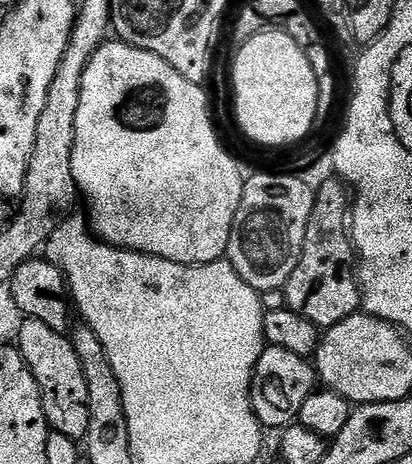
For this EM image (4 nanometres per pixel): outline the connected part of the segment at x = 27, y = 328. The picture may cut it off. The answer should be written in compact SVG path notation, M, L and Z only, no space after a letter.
M25 319L18 347L38 382L42 410L48 419L49 429L66 434L66 438L71 440L83 441L90 430L90 406L86 394L86 374L82 374L82 362L78 362L78 354L74 354L71 339L58 330L50 330L46 322Z

